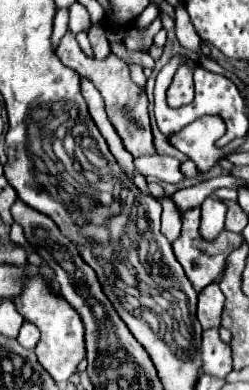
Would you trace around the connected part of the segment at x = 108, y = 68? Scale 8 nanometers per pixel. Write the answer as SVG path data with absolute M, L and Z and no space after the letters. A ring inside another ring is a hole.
M71 31L65 33L65 37L59 43L57 49L57 57L61 59L63 65L71 67L73 71L77 71L81 77L87 77L93 81L93 85L99 89L103 101L105 101L105 111L109 121L113 123L115 131L119 133L125 149L133 155L133 157L141 157L141 155L149 155L155 153L155 145L153 145L153 135L151 135L151 125L149 125L149 113L147 113L147 93L145 89L141 89L139 85L135 85L129 77L127 65L113 53L109 53L105 59L95 59L95 57L87 57L79 43L75 41L75 35Z

